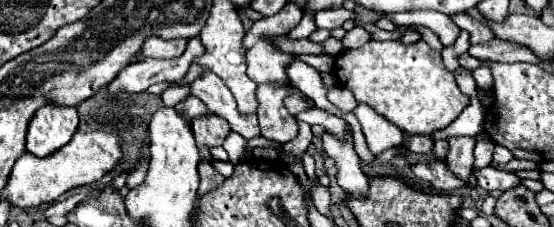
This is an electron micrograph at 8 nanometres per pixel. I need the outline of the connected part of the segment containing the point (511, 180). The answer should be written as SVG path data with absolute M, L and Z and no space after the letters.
M491 165L483 167L483 169L475 169L473 173L477 179L477 185L483 187L485 191L495 191L495 189L507 191L507 189L517 187L521 183L521 179L515 173L509 173L509 171L491 167Z

